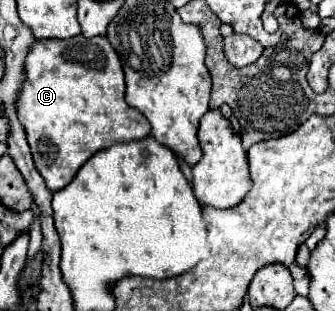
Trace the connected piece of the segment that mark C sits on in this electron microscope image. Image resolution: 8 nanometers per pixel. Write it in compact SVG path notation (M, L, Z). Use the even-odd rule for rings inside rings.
M77 35L73 39L39 39L29 47L29 53L25 57L25 79L21 83L19 95L17 95L17 117L27 133L27 143L33 153L33 161L41 177L45 179L47 187L51 191L63 189L69 179L75 177L77 169L99 149L109 147L113 143L123 143L129 139L143 139L149 135L149 123L141 115L141 111L129 107L125 103L125 81L123 81L123 67L119 61L119 55L113 51L111 43L107 45L107 37L93 37L85 39L83 35ZM79 45L83 51L75 53L73 47ZM69 63L83 65L83 69L65 67Z

